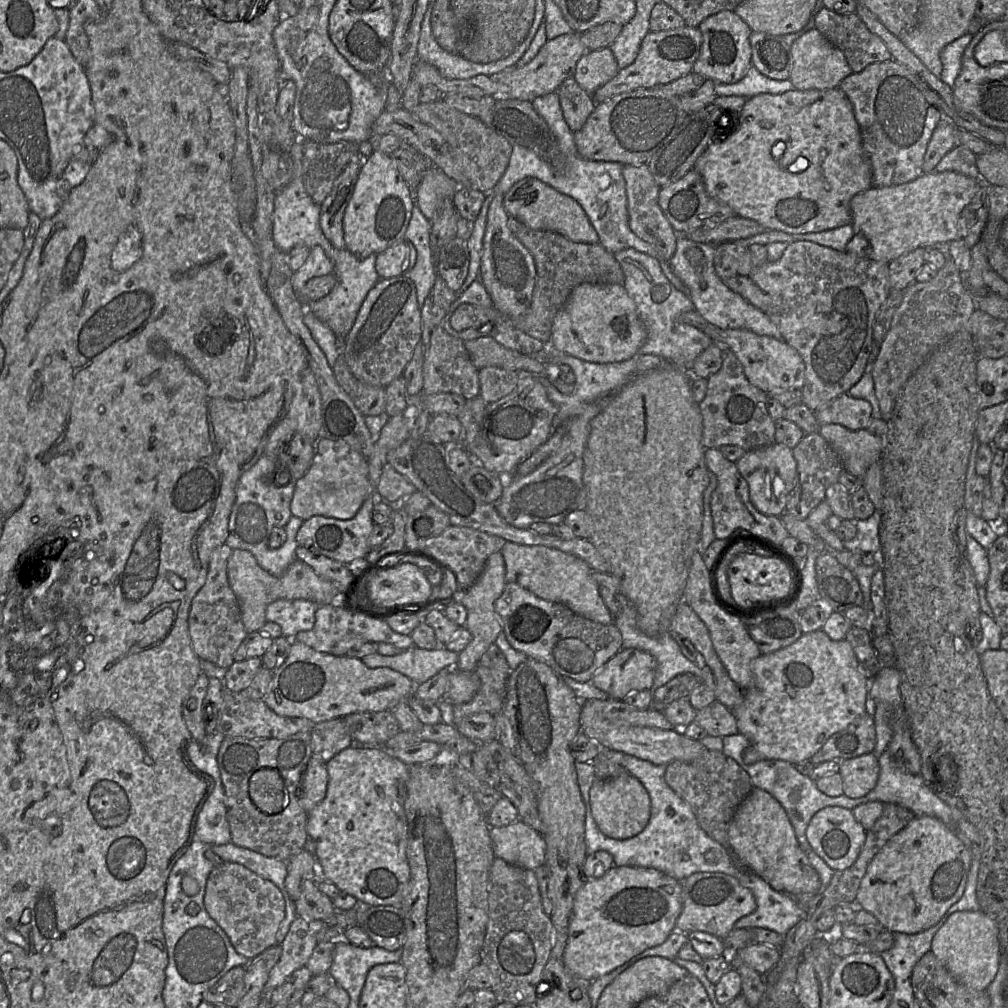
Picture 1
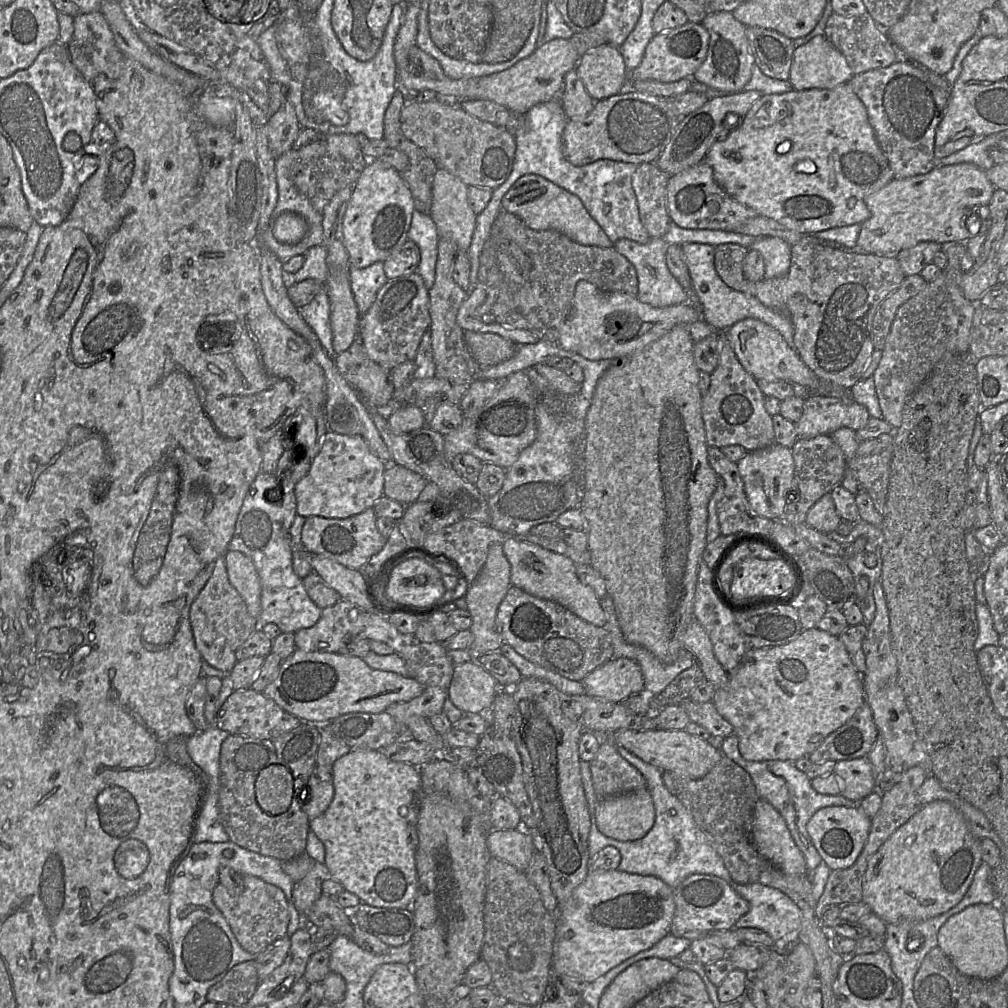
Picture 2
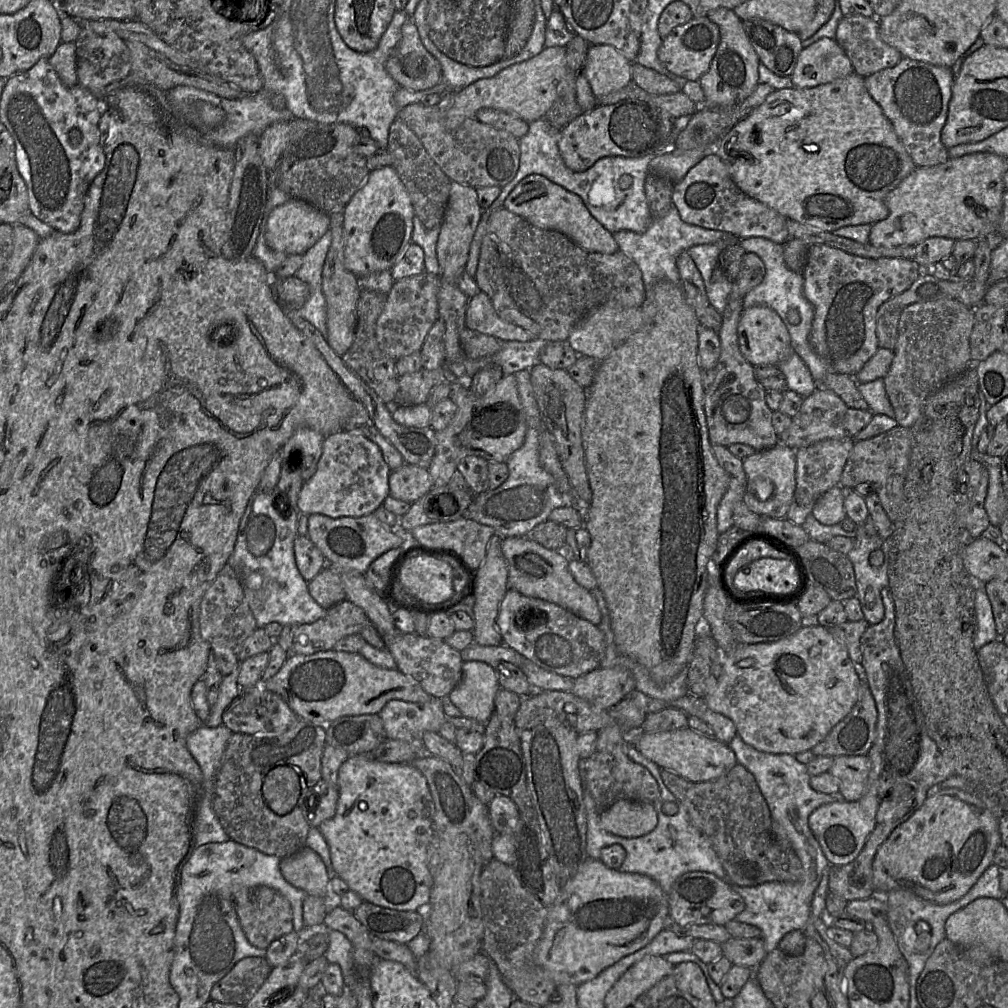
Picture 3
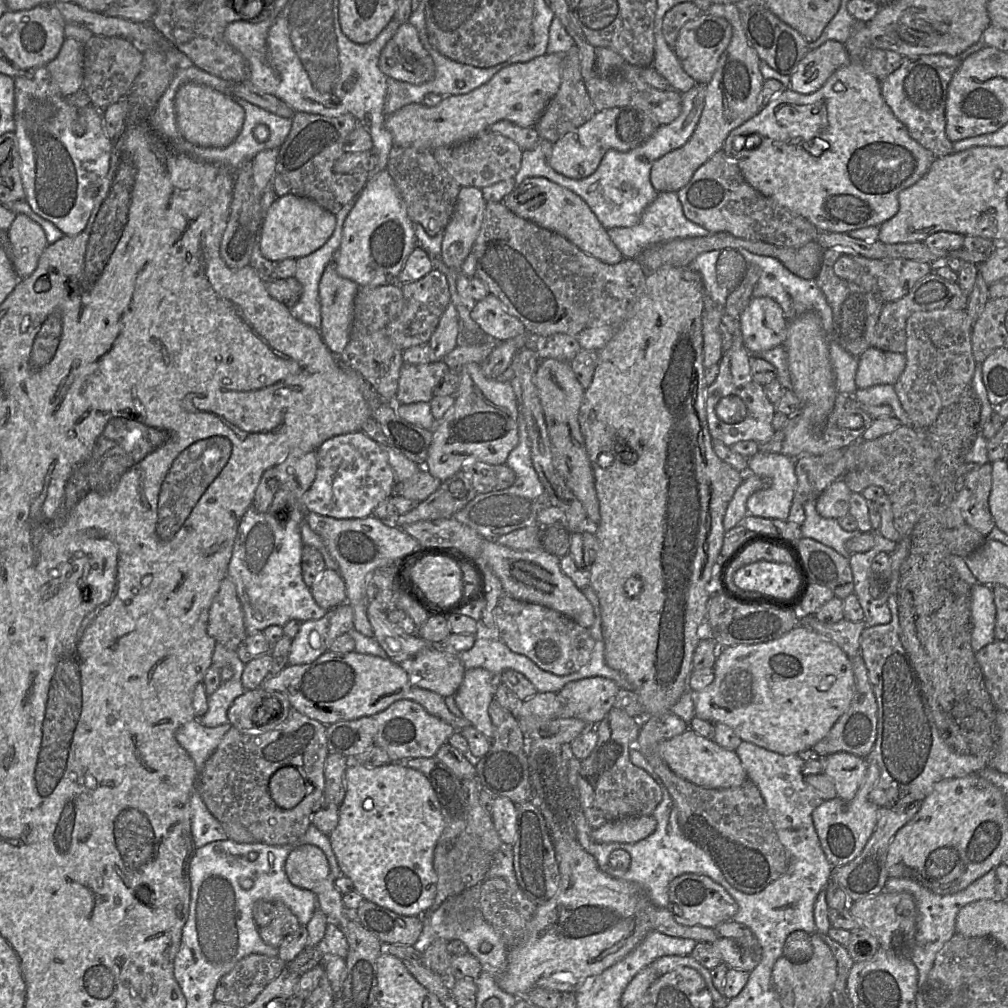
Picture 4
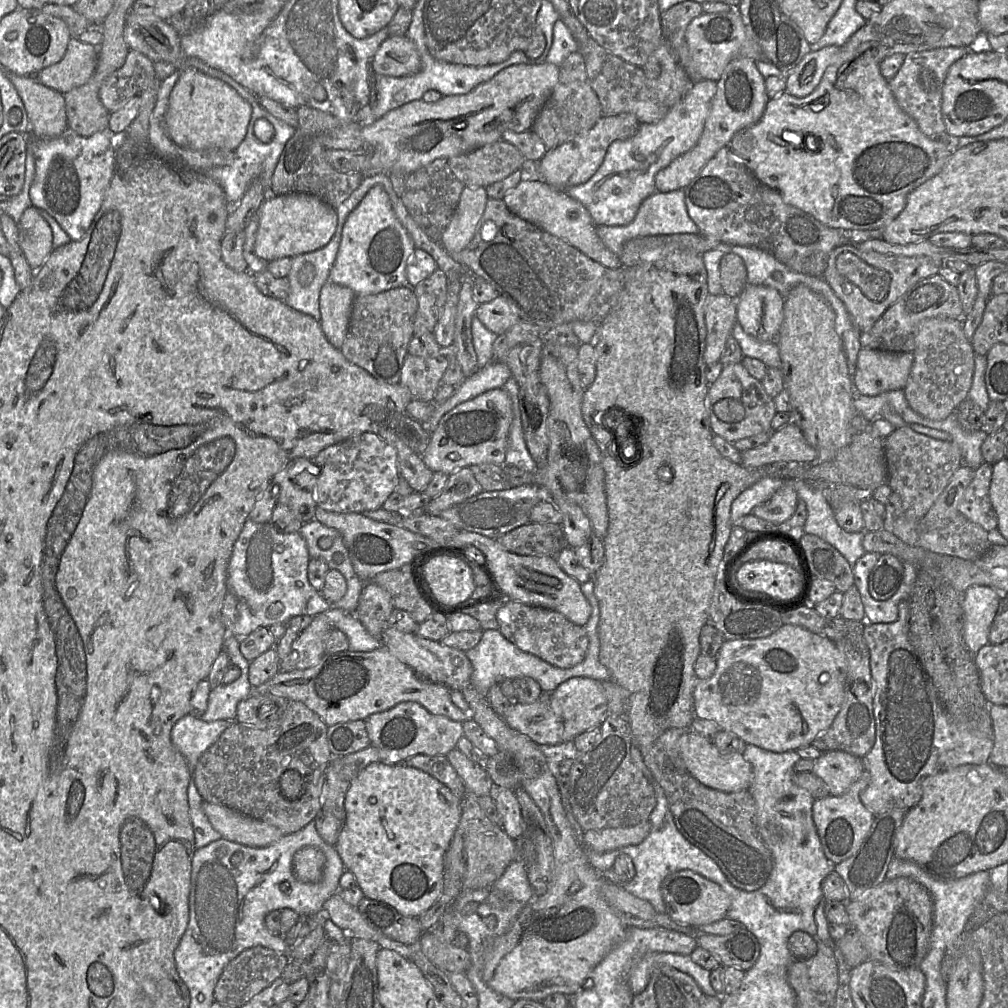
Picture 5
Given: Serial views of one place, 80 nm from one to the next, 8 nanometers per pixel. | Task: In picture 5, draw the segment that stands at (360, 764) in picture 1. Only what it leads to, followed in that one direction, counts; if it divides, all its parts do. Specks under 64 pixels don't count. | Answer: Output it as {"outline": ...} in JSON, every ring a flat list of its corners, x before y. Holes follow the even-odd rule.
{"outline":[[378,761,349,782,344,807,346,817,334,847,345,869,354,874,364,897,385,902,406,916,419,917,425,913,443,889,444,855,460,822,462,799,418,768]]}

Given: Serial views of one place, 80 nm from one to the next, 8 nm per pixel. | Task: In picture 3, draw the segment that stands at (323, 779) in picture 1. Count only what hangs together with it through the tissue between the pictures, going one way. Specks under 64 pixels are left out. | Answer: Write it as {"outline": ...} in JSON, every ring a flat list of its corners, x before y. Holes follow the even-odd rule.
{"outline":[[321,779,312,789,317,797,308,800,309,815,308,821,312,827,319,825,335,815,338,803,338,789,327,784]]}

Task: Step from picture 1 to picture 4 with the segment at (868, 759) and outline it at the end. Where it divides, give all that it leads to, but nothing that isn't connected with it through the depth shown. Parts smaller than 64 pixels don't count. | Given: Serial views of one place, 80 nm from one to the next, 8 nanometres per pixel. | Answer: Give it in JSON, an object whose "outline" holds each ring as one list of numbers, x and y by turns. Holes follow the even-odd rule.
{"outline":[[845,752,831,754,825,759,823,774,835,784,837,797,852,800,866,776,869,763,865,758]]}

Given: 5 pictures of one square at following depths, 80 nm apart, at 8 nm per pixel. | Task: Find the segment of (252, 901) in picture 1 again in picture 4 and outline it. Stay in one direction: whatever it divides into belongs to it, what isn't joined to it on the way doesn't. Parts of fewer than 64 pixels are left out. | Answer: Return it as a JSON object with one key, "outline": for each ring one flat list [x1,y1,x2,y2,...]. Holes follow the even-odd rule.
{"outline":[[281,902,271,903,274,905,274,919,268,926,259,927,259,935,266,944,278,948,282,940,295,932,300,924,286,905]]}

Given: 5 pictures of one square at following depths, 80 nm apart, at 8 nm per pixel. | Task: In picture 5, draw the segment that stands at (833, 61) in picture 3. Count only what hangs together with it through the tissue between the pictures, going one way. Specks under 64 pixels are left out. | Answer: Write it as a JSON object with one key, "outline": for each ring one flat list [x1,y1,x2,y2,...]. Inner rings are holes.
{"outline":[[826,46,817,51,810,51,791,72,784,74,785,92,798,98,812,93,839,50,840,47,837,46]]}

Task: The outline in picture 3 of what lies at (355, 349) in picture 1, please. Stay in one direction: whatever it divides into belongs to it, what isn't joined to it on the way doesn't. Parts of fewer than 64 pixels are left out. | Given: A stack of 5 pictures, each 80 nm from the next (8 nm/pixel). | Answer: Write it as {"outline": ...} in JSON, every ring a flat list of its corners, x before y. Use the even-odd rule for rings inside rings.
{"outline":[[427,272,393,283,375,328,379,347,387,355,398,360,421,349,429,330,439,318,437,294,440,284,439,275]]}

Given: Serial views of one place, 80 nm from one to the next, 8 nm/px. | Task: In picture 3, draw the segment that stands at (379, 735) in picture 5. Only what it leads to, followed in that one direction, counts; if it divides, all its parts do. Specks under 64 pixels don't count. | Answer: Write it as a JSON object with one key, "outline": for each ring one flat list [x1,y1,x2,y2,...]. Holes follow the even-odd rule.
{"outline":[[432,697,425,703,390,700,379,713,387,739,410,743,418,755,427,754,422,743,425,732,439,732,446,722,442,701]]}

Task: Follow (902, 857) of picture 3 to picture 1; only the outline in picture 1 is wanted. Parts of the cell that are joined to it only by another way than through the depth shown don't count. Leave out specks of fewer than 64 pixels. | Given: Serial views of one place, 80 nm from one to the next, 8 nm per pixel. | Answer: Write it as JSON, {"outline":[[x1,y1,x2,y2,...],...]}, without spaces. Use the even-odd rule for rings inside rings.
{"outline":[[920,815,893,835,869,863,855,901,871,913,884,930,915,934,935,925,963,895,971,852,937,818]]}

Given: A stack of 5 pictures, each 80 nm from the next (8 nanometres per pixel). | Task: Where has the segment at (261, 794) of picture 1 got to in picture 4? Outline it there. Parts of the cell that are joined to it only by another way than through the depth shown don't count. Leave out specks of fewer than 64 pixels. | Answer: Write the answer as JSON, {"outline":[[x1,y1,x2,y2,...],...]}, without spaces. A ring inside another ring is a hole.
{"outline":[[284,766,275,771,268,787,276,805,286,810,294,808,305,796,304,780,292,766]]}

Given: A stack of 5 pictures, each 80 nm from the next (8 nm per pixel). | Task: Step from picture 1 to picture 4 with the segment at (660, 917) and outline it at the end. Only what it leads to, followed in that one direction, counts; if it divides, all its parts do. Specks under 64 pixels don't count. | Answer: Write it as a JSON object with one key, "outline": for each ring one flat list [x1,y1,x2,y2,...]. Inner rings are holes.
{"outline":[[556,838,553,840,554,851,560,872,560,883,557,893,545,904,538,905,534,917,528,923,526,928,526,939,520,944,508,950,507,966,502,974,497,979,498,986,505,992,516,996,517,998,524,998,528,992,535,988,542,988,546,990,553,990,557,992,572,992,576,993,582,990,592,981,597,975,604,970,614,965,615,963,626,957,633,949,641,943,652,928,652,917,655,910,655,905,650,901,644,890,637,884,623,879,618,879,610,876,606,871,602,870,594,856,589,854,579,843,579,841,572,838]]}

